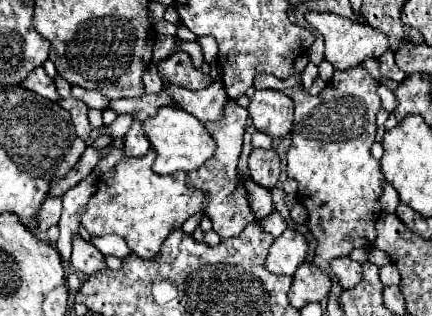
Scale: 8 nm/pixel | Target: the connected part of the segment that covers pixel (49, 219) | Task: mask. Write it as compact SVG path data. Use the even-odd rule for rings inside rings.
M47 197L41 207L41 231L47 231L51 225L57 225L61 209L61 197Z

